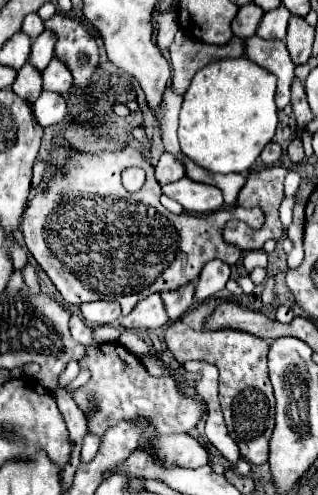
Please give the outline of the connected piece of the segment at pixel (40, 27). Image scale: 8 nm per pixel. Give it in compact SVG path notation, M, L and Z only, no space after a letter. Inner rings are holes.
M29 13L29 15L25 17L25 21L23 21L23 31L25 31L31 39L35 39L37 35L41 35L41 33L45 31L45 23L43 23L43 19L41 19L37 13Z

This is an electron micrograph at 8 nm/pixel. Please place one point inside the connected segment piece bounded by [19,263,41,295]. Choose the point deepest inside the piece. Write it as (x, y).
(29, 276)

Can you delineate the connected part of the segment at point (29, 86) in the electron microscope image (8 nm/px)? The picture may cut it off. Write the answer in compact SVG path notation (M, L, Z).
M27 63L23 69L17 71L17 79L13 83L13 89L21 99L33 103L43 91L43 87L41 87L41 71L35 69L31 63Z

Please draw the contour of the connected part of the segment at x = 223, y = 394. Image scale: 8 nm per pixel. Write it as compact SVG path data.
M213 297L209 303L203 301L191 311L187 311L181 319L169 325L169 329L165 331L165 343L181 365L187 361L207 361L219 369L219 403L229 435L237 443L239 453L245 461L261 465L267 461L267 443L275 425L275 397L267 375L269 343L255 335L231 329L207 331L203 327L203 319L211 315L211 309L221 301L225 299Z

